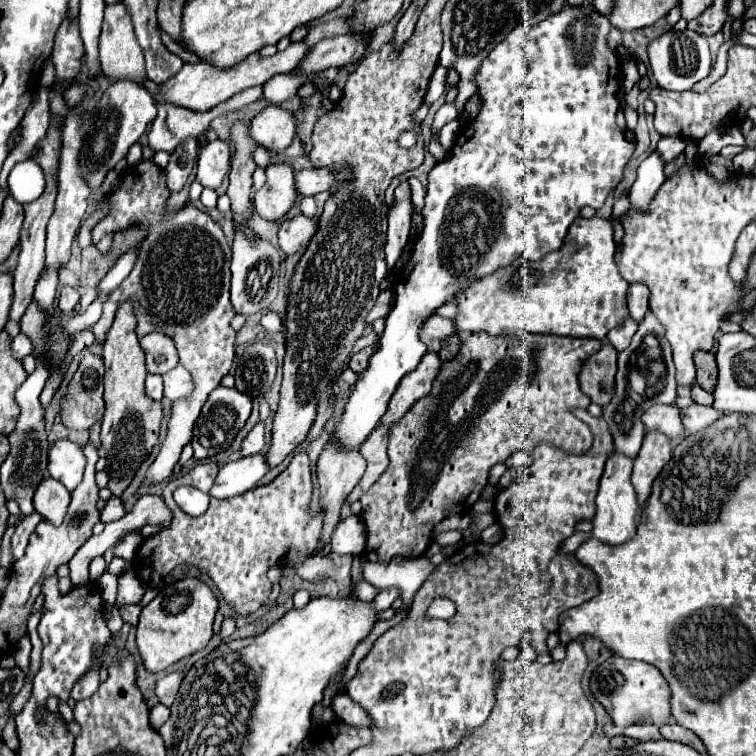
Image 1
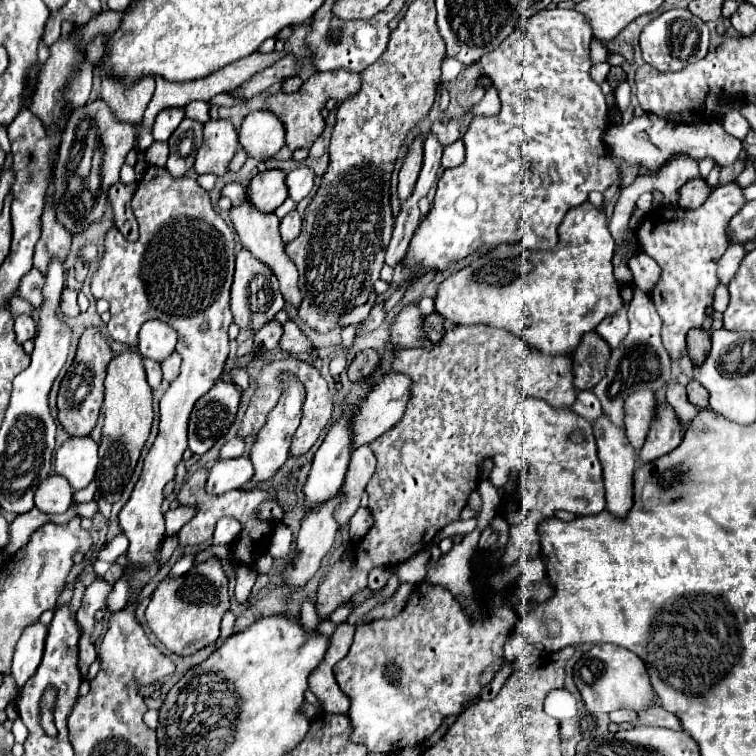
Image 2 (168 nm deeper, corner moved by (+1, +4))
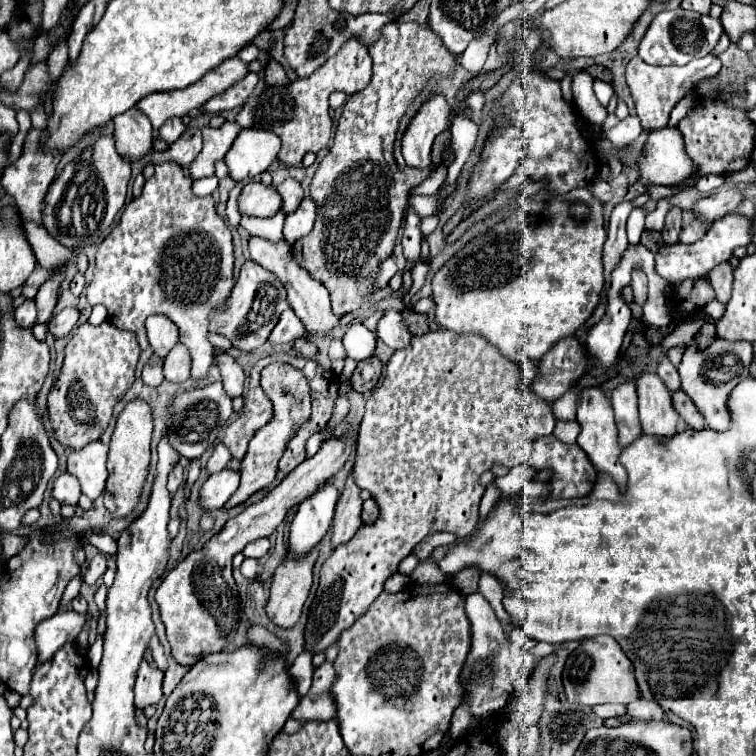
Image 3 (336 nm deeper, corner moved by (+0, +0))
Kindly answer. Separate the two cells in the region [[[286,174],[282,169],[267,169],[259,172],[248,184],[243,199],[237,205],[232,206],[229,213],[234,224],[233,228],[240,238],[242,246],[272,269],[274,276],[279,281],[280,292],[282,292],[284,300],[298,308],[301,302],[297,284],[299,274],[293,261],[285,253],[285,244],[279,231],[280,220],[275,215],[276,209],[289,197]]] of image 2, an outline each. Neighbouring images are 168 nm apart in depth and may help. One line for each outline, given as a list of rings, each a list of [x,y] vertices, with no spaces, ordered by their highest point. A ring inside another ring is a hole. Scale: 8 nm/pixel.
[[[267,169],[251,179],[245,194],[261,213],[275,214],[289,197],[286,174],[282,169]]]
[[[243,194],[243,199],[241,199],[240,203],[232,206],[229,211],[230,219],[234,224],[233,228],[240,238],[242,246],[251,251],[254,257],[268,265],[268,268],[272,269],[274,276],[279,281],[280,292],[282,292],[284,300],[288,301],[293,307],[298,308],[301,302],[301,294],[297,284],[299,274],[293,261],[285,253],[285,244],[279,231],[280,220],[277,218],[277,215],[261,213],[249,201],[247,194]]]

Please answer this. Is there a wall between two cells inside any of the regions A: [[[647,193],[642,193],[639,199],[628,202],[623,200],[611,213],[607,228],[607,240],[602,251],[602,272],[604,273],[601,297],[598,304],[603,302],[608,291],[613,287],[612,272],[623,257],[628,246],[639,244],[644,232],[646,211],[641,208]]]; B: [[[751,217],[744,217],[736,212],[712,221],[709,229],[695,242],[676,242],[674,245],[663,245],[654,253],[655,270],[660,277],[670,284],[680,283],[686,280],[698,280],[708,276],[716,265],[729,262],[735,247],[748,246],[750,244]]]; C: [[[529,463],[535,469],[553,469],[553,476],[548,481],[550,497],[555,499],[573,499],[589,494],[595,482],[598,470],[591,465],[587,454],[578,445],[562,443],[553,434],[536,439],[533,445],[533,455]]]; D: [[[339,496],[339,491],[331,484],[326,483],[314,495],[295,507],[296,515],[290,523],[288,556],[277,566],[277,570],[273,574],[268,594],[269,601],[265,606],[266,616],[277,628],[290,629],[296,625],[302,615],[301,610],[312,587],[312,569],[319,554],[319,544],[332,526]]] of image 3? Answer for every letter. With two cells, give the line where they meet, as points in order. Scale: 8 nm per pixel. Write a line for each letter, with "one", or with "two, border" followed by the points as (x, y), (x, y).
A: two, border (639, 206), (634, 207), (630, 211), (625, 224), (628, 245)
B: one
C: one
D: two, border (318, 545), (301, 558), (288, 556)

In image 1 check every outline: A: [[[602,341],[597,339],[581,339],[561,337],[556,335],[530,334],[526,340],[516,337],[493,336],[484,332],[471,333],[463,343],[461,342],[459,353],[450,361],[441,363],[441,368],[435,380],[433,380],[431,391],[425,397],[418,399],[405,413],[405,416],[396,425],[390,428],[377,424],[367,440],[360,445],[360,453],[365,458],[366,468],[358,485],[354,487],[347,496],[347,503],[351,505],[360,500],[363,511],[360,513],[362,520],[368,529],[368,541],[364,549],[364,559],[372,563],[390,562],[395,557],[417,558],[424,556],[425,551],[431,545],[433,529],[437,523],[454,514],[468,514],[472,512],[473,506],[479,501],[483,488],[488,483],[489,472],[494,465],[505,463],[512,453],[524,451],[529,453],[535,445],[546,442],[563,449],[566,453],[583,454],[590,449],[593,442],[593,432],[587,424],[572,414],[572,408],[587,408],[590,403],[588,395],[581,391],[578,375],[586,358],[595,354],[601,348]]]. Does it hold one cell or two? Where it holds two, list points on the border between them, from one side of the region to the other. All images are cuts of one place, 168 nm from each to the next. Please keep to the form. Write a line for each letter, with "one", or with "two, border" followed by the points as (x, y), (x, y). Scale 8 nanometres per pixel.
A: two, border (390, 428), (388, 430), (386, 449), (388, 463), (380, 476), (360, 499)

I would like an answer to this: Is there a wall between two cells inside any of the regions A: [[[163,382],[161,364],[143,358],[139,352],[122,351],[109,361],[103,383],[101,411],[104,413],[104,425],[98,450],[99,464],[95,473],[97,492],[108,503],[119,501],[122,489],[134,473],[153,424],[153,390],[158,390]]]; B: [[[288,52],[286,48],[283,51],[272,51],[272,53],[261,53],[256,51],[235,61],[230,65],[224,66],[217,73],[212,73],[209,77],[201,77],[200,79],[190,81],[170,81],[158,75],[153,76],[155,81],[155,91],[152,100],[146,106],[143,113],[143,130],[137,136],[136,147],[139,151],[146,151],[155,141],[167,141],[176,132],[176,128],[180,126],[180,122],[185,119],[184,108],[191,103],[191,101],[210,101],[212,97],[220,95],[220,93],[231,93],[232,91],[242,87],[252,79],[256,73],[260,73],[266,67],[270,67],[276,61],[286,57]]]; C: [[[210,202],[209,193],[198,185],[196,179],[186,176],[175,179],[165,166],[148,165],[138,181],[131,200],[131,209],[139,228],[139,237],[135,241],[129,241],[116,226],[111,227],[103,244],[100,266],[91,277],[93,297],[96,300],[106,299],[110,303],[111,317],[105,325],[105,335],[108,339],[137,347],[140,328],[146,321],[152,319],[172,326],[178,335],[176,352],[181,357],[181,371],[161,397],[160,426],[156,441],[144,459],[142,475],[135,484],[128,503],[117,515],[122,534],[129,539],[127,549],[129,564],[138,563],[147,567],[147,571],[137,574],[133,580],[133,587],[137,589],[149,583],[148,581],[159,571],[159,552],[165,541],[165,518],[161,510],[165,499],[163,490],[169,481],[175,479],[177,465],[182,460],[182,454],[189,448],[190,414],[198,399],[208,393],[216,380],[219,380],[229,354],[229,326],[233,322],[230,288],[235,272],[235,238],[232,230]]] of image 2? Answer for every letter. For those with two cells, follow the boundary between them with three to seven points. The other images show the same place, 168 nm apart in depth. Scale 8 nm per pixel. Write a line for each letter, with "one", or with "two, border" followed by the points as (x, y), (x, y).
A: two, border (143, 358), (142, 362), (146, 380), (153, 389)
B: two, border (183, 108), (164, 108), (155, 117), (150, 128), (153, 141)
C: one

